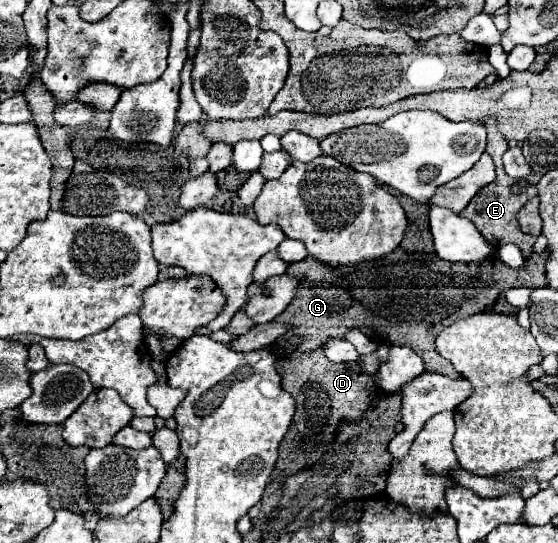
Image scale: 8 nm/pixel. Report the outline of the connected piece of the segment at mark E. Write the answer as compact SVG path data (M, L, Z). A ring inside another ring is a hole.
M486 119L484 125L486 125L486 129L488 129L488 147L486 147L486 151L488 151L488 153L492 155L492 159L494 159L496 179L494 179L490 185L486 185L480 193L476 193L474 199L466 205L466 209L464 209L460 215L472 219L474 225L476 225L476 229L484 235L484 239L486 239L492 247L500 247L500 245L506 245L506 243L514 243L514 245L518 245L518 249L522 251L524 259L528 259L528 257L532 255L532 245L534 245L534 241L532 241L532 237L528 237L526 233L520 231L520 227L518 227L518 223L516 223L516 213L522 209L522 205L524 205L528 199L532 199L532 197L538 195L536 185L538 185L540 177L536 177L536 175L530 175L530 177L524 177L524 179L512 179L512 177L508 177L508 175L504 173L504 167L502 167L502 155L504 155L504 151L508 149L508 139L504 139L504 135L500 135L500 131L498 131L498 127L496 127L496 119Z

